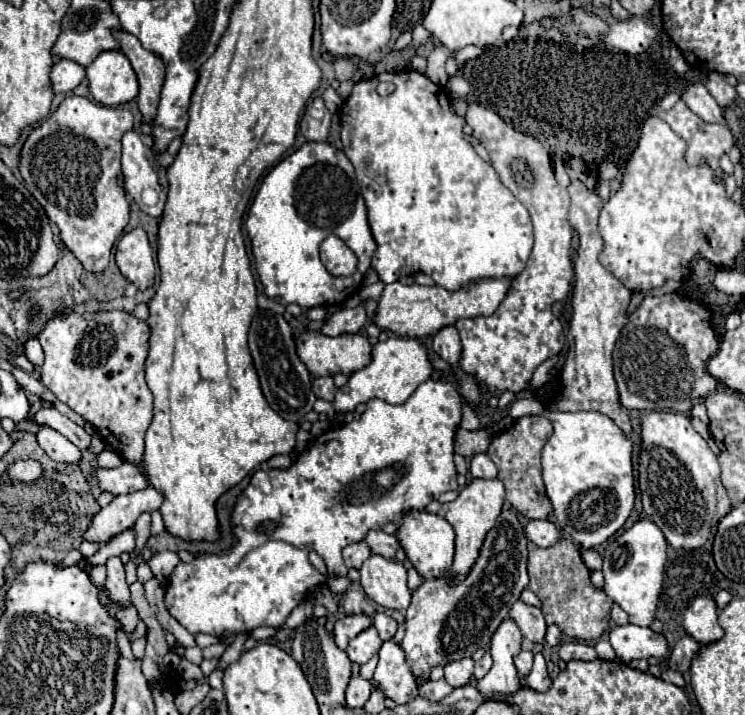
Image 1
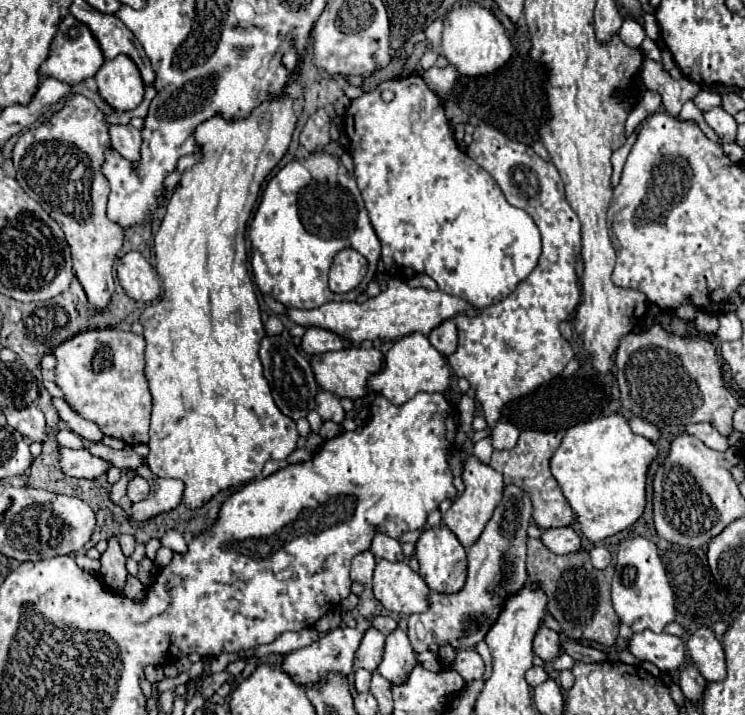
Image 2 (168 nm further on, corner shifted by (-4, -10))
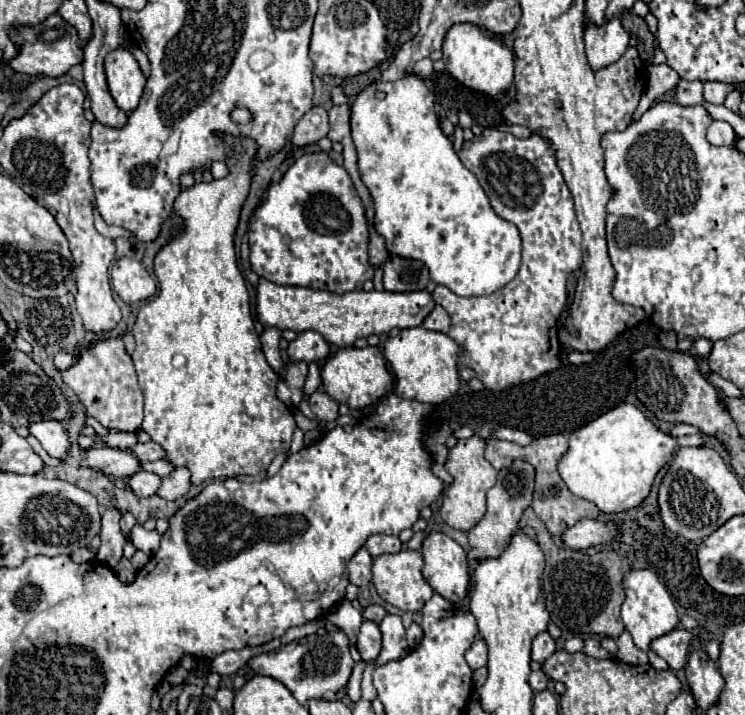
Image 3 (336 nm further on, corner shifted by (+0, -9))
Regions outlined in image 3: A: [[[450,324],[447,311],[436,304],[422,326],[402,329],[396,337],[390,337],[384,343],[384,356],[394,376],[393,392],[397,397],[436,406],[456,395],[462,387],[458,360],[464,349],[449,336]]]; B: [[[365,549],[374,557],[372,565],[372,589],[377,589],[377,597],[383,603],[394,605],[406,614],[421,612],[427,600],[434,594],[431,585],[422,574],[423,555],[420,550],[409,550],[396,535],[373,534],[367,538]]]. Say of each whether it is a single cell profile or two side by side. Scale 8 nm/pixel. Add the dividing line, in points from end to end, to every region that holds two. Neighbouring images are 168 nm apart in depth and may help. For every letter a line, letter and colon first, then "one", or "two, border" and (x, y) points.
A: two, border (421, 326), (431, 330), (440, 330), (447, 334)
B: two, border (405, 547), (397, 552), (384, 552), (374, 558)

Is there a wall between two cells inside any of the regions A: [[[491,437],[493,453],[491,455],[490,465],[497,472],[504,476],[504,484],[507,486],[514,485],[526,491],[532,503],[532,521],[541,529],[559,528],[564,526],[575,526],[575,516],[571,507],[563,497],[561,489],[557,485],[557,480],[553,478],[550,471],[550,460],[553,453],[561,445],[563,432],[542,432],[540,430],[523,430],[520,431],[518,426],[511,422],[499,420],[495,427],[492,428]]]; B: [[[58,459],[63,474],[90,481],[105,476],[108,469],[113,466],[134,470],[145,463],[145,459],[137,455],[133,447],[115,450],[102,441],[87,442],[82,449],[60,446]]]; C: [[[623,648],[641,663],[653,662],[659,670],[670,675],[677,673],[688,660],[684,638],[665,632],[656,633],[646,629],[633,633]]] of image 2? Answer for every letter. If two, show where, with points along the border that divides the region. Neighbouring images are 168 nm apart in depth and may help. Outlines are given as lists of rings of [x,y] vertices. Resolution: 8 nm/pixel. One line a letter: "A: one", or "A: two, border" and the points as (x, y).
A: two, border (520, 431), (516, 444), (512, 448), (493, 449)
B: two, border (86, 446), (85, 448), (91, 454), (104, 459), (110, 466)
C: one

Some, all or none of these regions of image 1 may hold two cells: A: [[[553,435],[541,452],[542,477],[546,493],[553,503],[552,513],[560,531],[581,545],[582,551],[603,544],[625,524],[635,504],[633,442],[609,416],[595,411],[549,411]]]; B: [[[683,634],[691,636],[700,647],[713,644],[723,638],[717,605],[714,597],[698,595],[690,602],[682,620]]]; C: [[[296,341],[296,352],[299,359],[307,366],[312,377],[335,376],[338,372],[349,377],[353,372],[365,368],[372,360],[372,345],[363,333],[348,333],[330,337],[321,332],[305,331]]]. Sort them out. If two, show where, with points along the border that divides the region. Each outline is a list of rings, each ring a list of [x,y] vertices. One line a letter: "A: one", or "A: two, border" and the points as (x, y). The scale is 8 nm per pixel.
A: one
B: one
C: one

